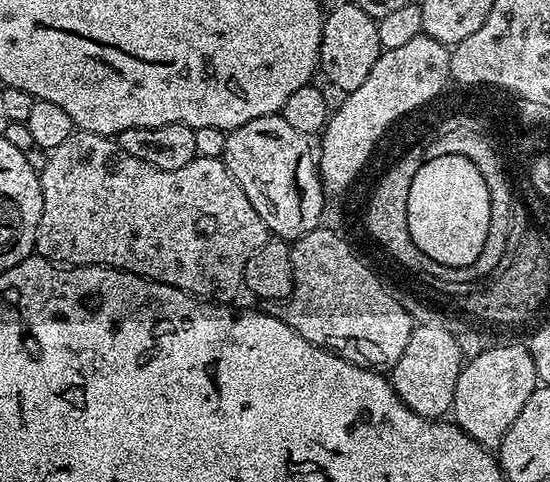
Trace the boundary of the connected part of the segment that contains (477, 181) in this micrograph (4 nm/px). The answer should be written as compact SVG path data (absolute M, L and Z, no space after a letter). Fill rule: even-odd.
M459 154L432 158L413 176L407 194L407 226L415 246L437 264L463 268L475 262L485 250L490 214L487 183L475 164Z

